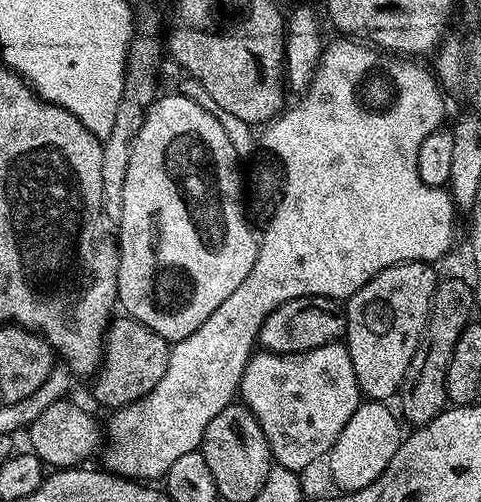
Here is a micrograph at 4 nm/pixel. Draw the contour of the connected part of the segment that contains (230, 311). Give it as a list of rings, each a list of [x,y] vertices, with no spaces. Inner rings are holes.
[[[340,36],[337,39],[337,42],[329,41],[325,45],[316,75],[312,78],[307,90],[303,91],[301,98],[304,99],[297,106],[289,105],[283,113],[263,127],[264,135],[262,133],[259,135],[259,145],[274,152],[275,155],[279,155],[286,167],[287,175],[282,204],[279,205],[278,212],[272,214],[269,226],[264,228],[259,235],[254,268],[250,268],[246,280],[242,280],[242,284],[238,284],[238,289],[227,300],[222,300],[222,304],[218,304],[218,308],[214,308],[214,312],[210,312],[210,316],[206,316],[206,320],[202,320],[202,324],[198,328],[194,328],[194,332],[190,332],[190,336],[186,336],[169,349],[166,372],[162,376],[162,380],[158,380],[158,384],[154,384],[154,388],[150,392],[146,392],[146,396],[142,396],[136,402],[131,402],[128,406],[115,407],[109,413],[112,415],[108,418],[108,426],[106,422],[106,441],[102,446],[102,455],[104,454],[102,466],[108,473],[119,474],[120,477],[129,480],[148,480],[144,478],[160,480],[167,474],[170,464],[174,464],[174,460],[186,456],[186,452],[199,450],[200,441],[204,439],[206,432],[206,424],[210,424],[210,420],[214,420],[214,416],[218,416],[218,412],[222,412],[222,408],[233,405],[240,389],[244,369],[257,345],[264,318],[270,312],[274,312],[274,308],[278,308],[290,300],[310,296],[347,300],[354,292],[358,292],[358,288],[362,288],[374,276],[378,276],[378,272],[403,262],[436,264],[436,261],[451,248],[452,237],[456,234],[458,207],[452,203],[451,193],[445,187],[427,186],[422,180],[422,176],[418,176],[418,148],[422,144],[422,140],[430,132],[439,130],[445,125],[445,95],[442,93],[442,87],[435,73],[429,67],[427,70],[426,67],[419,66],[416,63],[419,61],[413,60],[411,57],[397,56],[395,53],[373,48],[363,41],[353,40],[348,36]]]

